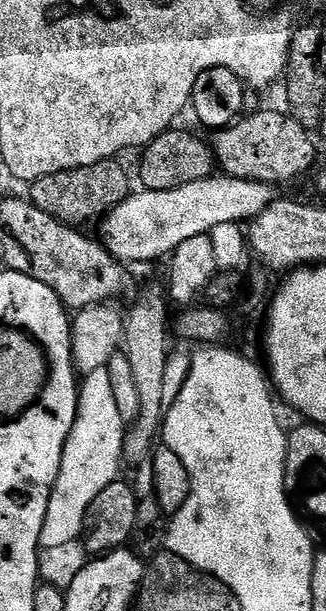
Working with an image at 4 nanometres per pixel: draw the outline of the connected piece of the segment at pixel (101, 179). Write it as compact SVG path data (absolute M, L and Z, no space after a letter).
M117 159L101 160L92 166L80 166L76 170L64 170L60 174L48 174L29 185L28 199L44 214L56 218L62 224L86 226L101 221L117 204L131 195L130 176L118 165Z

